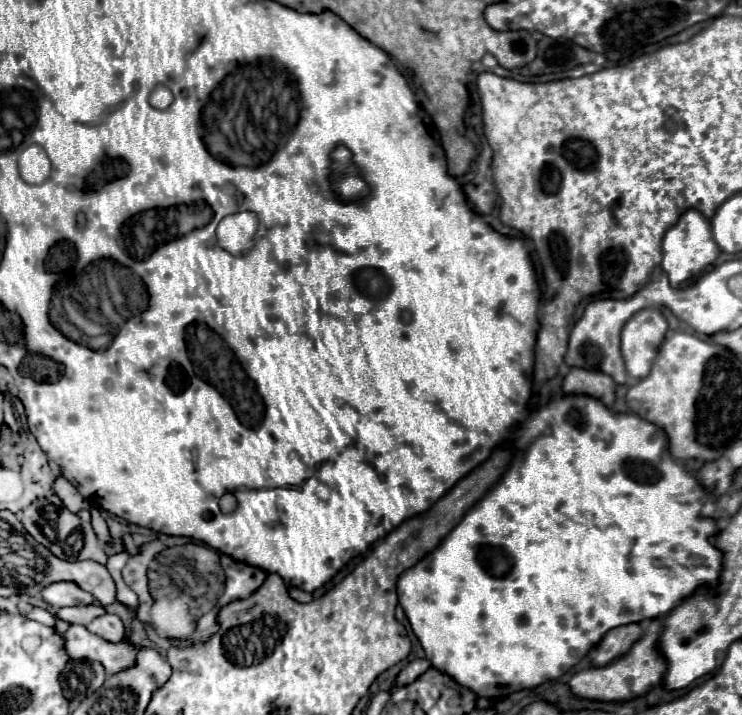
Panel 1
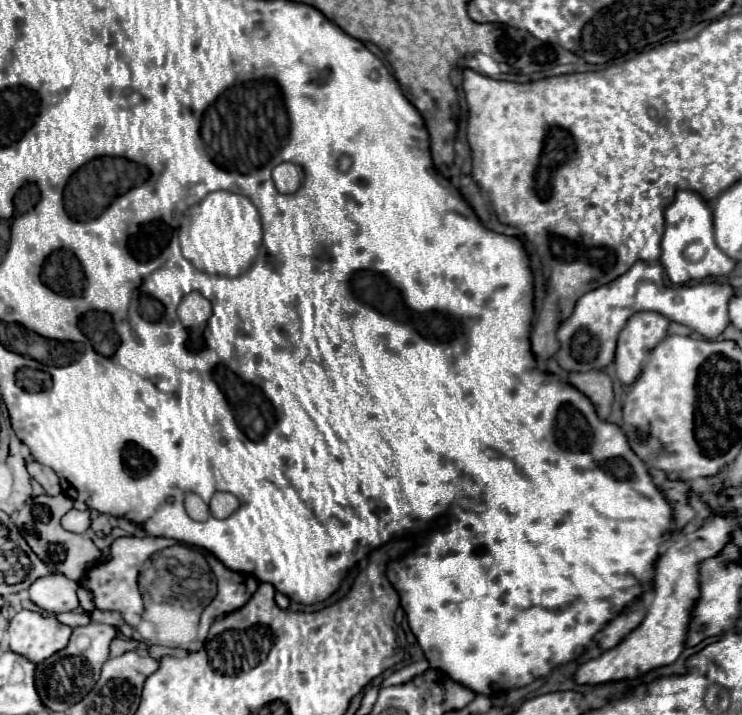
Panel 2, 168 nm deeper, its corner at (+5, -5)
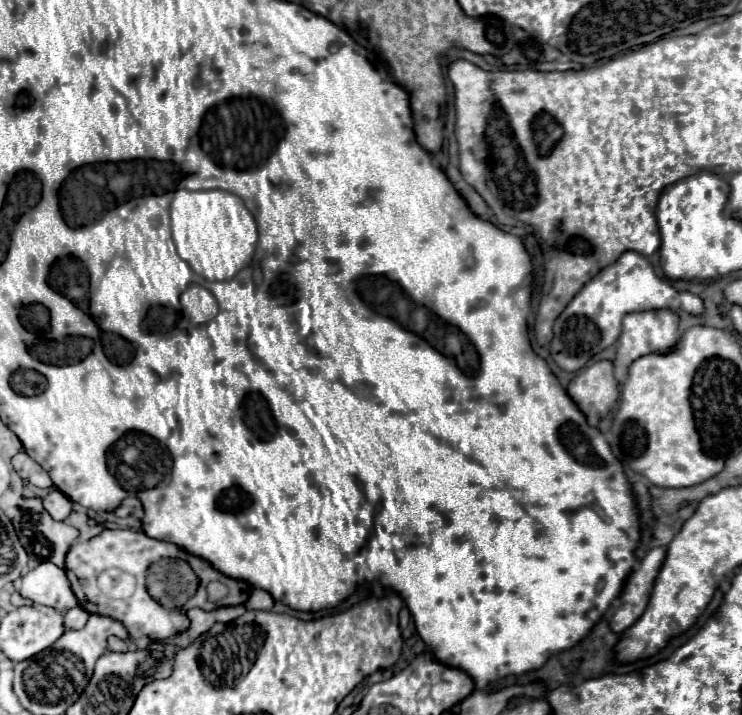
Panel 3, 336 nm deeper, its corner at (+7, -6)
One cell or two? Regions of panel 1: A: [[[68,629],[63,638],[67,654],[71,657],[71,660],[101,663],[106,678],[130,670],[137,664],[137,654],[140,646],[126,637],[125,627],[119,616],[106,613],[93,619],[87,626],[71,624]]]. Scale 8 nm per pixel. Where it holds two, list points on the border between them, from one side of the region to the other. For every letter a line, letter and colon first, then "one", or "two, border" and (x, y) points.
A: two, border (86, 626), (88, 630), (108, 640), (118, 641), (126, 637)

